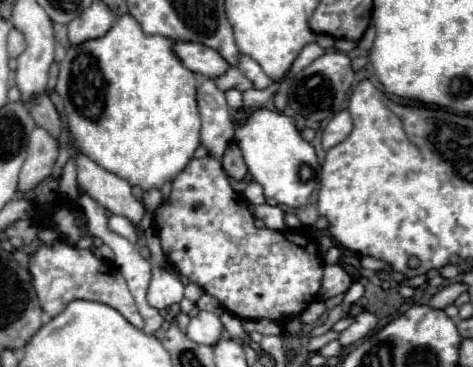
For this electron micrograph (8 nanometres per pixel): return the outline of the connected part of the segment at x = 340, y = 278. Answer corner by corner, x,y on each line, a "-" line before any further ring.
326,265
324,277
322,277
322,287
320,287
320,297
328,299
334,295
346,293
350,285
352,285
352,279
340,265

